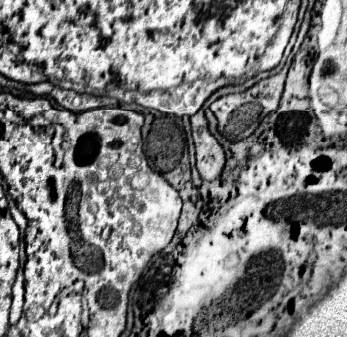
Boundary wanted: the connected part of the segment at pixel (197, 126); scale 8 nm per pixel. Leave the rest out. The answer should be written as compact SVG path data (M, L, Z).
M204 108L196 112L192 118L192 136L196 144L196 168L202 180L216 180L226 164L224 148L208 130L208 120L204 116Z

